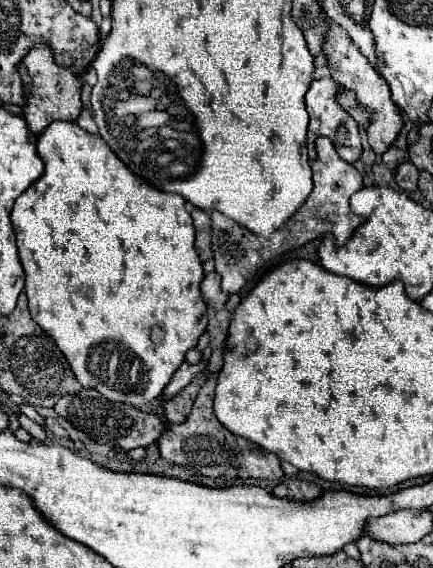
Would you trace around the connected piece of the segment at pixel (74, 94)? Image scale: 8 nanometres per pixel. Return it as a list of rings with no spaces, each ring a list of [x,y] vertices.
[[[39,45],[27,53],[27,57],[19,65],[21,77],[25,81],[25,121],[29,129],[35,135],[41,135],[45,127],[49,127],[53,121],[75,121],[81,113],[81,87],[83,79],[73,75],[69,69],[57,65],[53,61],[51,49],[45,45]]]

